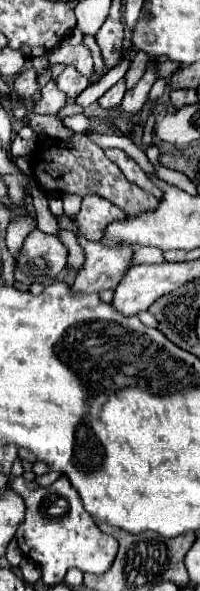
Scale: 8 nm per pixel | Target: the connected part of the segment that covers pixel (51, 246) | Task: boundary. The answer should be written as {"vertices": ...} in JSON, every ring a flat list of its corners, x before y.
{"vertices":[[34,229,18,253,18,267,34,281,50,283,66,267,66,257,68,251,58,237]]}

